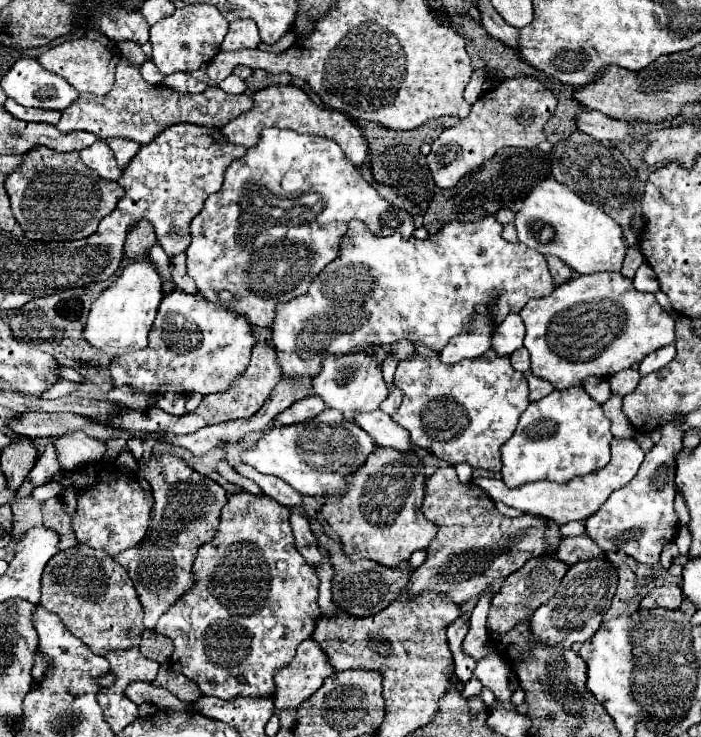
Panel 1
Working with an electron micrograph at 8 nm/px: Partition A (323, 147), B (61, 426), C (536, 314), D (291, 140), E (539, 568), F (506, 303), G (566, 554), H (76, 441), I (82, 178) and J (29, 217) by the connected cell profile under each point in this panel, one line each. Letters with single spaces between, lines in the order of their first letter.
A D
B
C
E
F
G
H
I J

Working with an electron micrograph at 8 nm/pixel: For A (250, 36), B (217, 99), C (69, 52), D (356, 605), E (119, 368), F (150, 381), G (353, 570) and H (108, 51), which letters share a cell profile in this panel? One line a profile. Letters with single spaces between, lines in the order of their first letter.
A
B
C H
D G
E F

